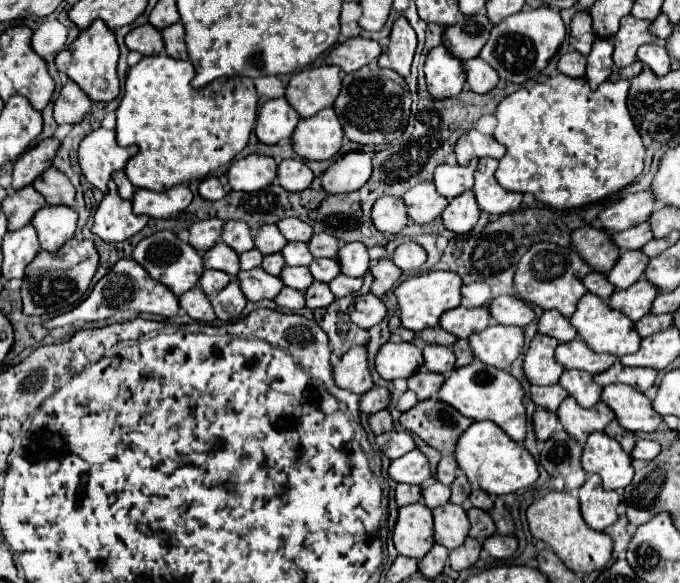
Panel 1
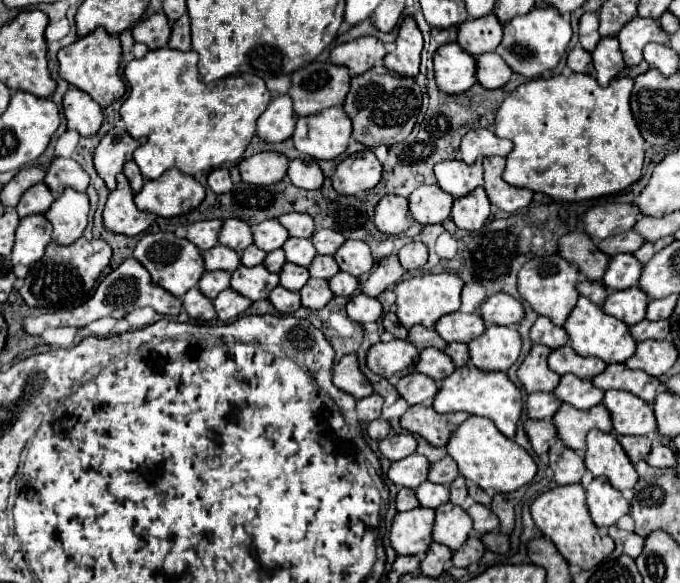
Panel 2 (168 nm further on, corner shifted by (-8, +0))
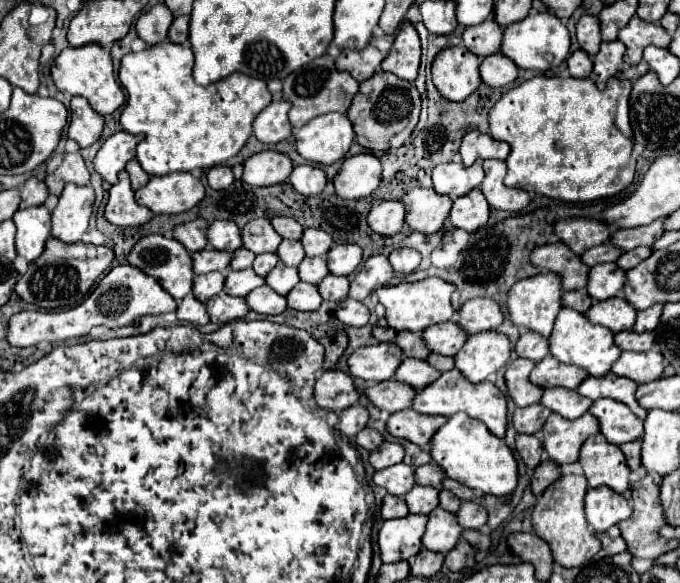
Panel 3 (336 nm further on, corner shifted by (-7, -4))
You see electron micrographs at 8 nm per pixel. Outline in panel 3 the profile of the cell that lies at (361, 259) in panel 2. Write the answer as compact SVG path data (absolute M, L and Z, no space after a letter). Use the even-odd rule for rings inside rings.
M339 243L327 253L327 267L333 275L351 275L363 261L363 249L353 243Z

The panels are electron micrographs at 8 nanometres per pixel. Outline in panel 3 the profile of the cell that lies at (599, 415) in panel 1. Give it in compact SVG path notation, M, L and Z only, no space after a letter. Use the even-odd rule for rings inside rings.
M553 413L541 431L543 447L549 459L559 465L567 465L579 459L583 441L599 431L599 421L595 421L591 413L585 413L579 419L563 419L561 415Z

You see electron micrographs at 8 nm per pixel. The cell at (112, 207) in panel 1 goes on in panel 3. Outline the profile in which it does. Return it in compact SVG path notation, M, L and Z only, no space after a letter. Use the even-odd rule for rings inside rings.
M127 171L119 173L119 181L109 191L109 201L105 205L105 219L117 227L141 227L149 223L153 213L133 199L133 189L129 185Z

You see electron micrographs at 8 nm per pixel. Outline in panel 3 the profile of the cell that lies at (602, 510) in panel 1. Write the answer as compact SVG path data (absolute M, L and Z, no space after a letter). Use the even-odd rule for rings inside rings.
M589 487L585 495L585 515L587 523L599 533L625 521L631 515L631 505L623 495L609 487Z

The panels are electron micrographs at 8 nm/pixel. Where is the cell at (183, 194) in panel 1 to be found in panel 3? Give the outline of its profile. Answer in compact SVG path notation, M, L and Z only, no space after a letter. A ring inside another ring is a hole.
M169 173L167 177L151 177L149 183L135 191L135 201L147 209L151 209L157 215L175 215L189 211L205 197L205 187L199 179L195 179L191 173Z

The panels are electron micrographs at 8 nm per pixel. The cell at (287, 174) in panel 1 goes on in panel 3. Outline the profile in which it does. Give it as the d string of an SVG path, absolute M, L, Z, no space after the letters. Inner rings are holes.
M299 165L293 169L289 183L301 193L301 195L317 195L325 189L327 177L325 173L315 165Z

